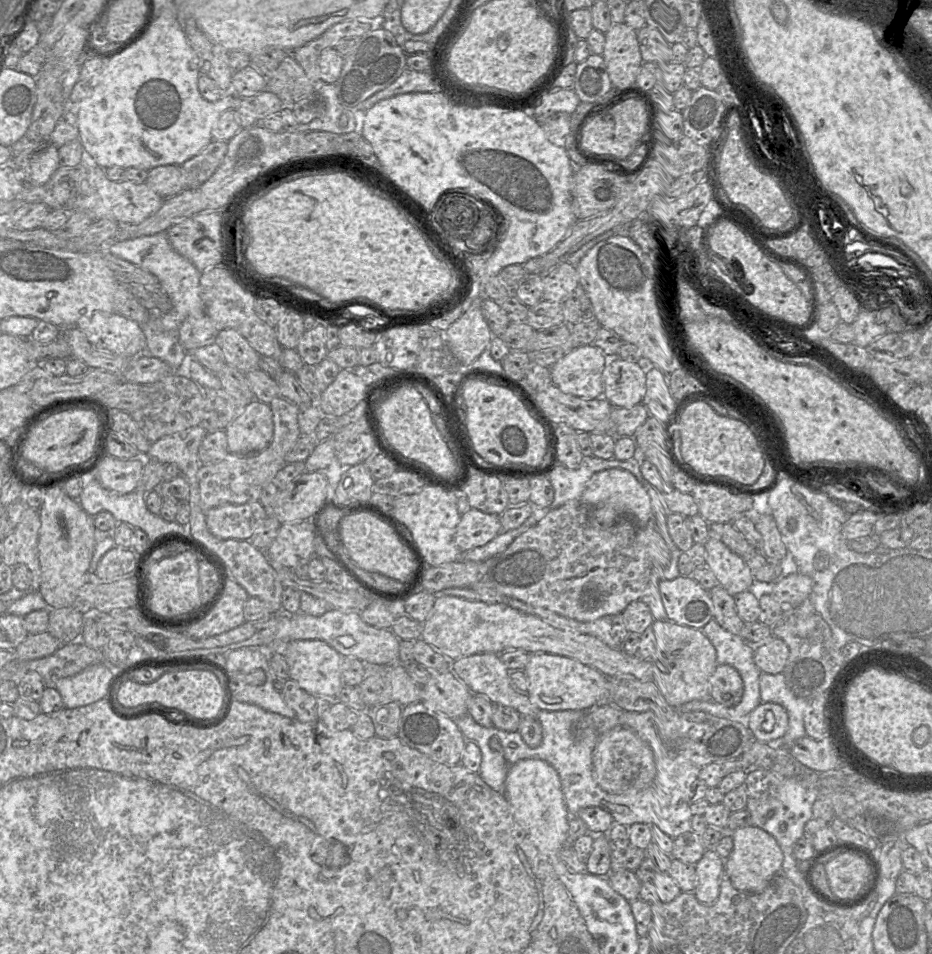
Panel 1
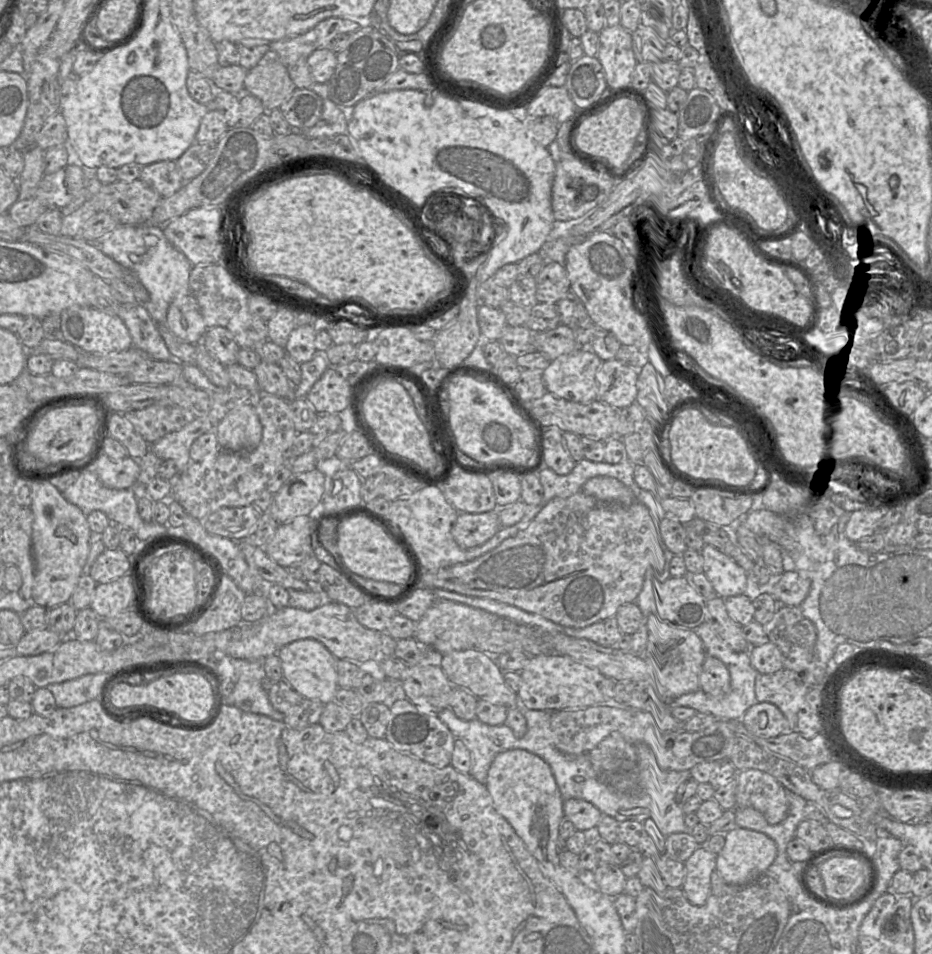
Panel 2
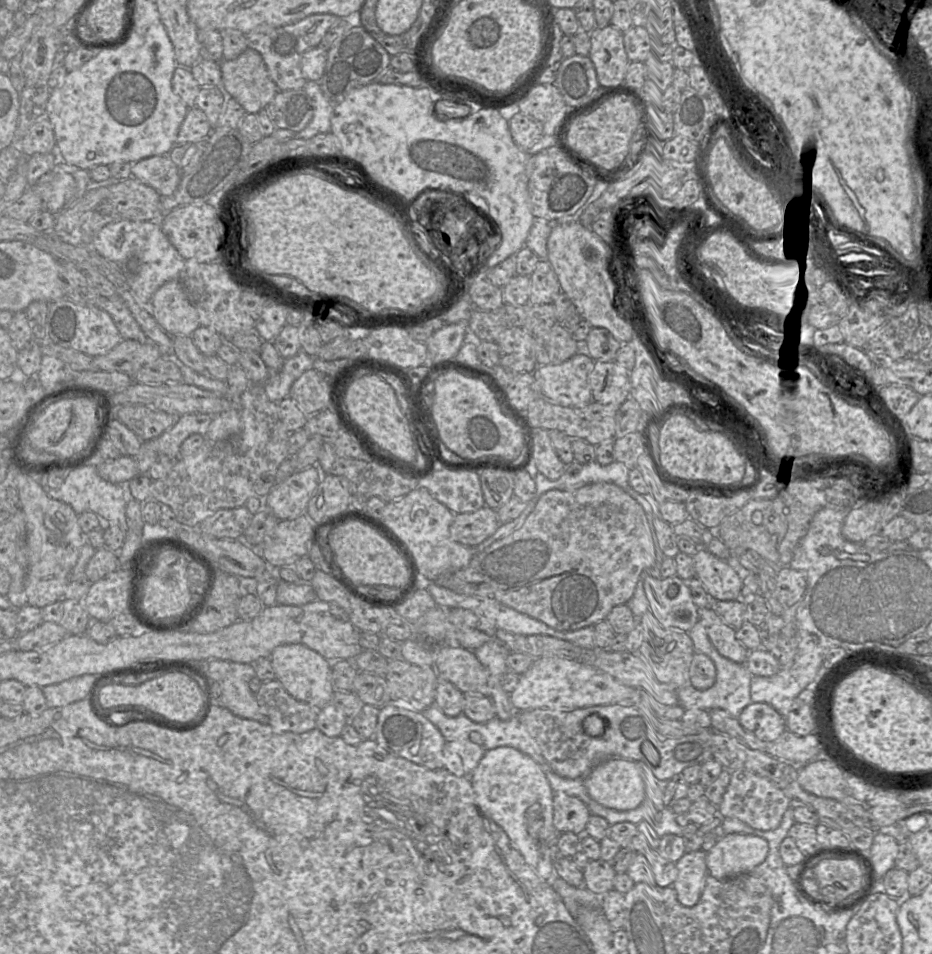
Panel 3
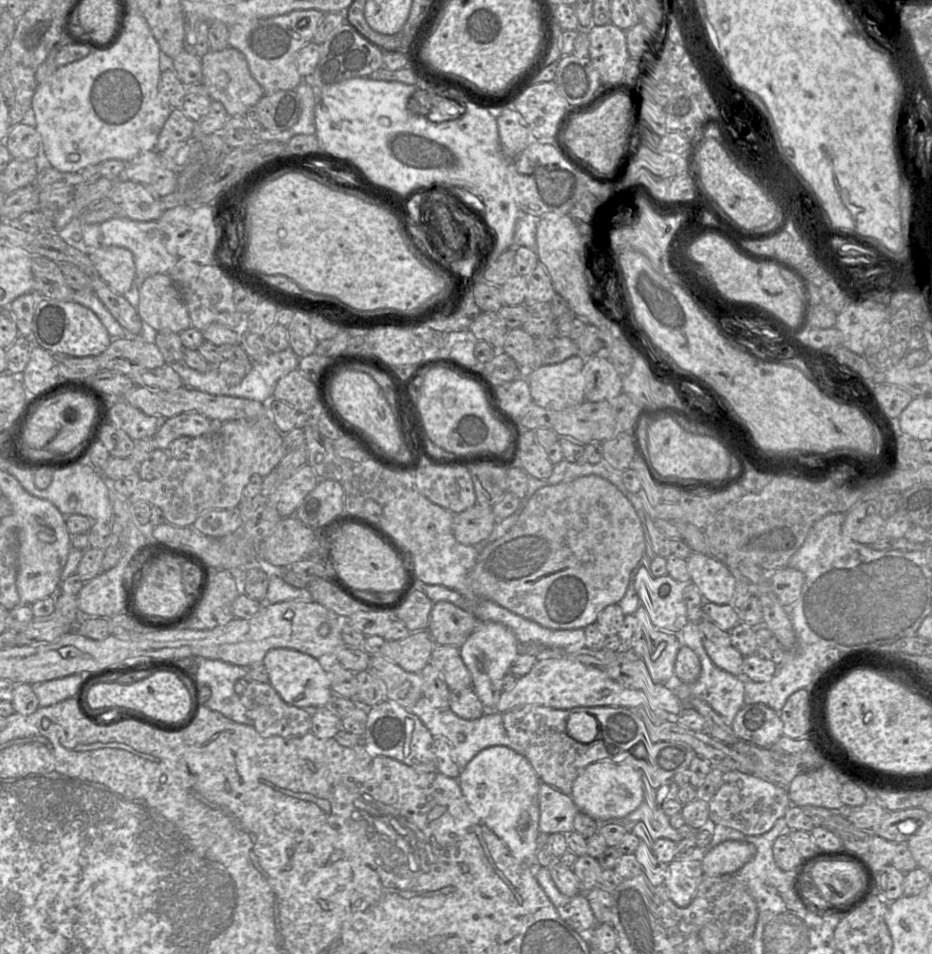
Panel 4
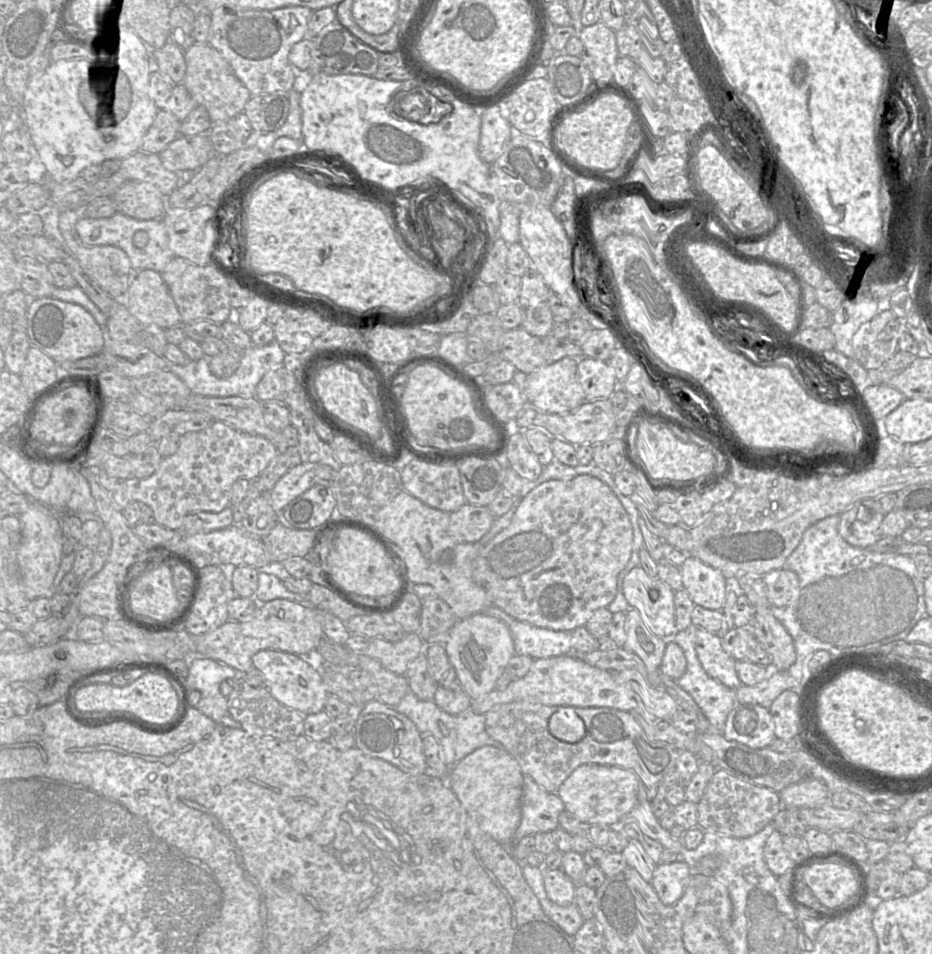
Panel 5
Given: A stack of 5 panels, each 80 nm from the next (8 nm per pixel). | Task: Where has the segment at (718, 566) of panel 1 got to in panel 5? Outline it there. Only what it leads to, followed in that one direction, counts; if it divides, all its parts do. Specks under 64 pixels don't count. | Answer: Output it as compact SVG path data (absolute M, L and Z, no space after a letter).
M688 556L681 565L683 589L696 606L709 610L722 610L728 591L728 581L722 573Z

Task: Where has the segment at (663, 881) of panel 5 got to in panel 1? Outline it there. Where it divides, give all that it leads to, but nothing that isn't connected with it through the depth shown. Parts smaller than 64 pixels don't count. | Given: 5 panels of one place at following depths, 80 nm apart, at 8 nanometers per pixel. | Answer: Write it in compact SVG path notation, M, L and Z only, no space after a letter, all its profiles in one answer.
M707 849L694 865L698 877L698 884L693 891L694 895L703 904L715 903L720 894L725 859L715 849Z

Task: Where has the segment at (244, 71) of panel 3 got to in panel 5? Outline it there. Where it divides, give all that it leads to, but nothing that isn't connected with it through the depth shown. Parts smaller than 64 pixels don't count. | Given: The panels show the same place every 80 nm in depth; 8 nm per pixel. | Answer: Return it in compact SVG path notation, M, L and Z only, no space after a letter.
M193 43L184 51L186 73L181 84L198 106L203 106L212 124L234 119L252 97L247 87L234 74L229 62L208 43Z

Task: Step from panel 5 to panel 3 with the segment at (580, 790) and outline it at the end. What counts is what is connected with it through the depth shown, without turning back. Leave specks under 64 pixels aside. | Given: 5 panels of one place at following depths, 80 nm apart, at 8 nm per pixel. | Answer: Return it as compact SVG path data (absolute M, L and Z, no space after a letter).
M613 758L594 767L584 778L590 797L617 811L637 808L645 799L645 783L638 764L631 761Z

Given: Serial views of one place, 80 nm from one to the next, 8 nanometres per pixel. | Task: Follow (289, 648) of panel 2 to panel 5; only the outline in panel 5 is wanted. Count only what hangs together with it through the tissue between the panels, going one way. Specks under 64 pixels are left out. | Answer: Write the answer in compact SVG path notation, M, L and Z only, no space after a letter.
M262 650L252 657L252 663L264 675L267 689L282 705L306 715L324 710L328 693L322 680L322 662L287 652Z

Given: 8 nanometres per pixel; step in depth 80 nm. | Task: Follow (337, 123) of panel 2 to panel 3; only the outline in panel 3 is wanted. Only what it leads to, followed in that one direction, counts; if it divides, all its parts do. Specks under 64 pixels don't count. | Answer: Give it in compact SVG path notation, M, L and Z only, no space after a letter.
M308 80L303 89L313 101L313 118L309 124L299 132L285 129L274 130L271 134L274 138L310 139L317 134L330 132L335 106L327 100L317 81Z

